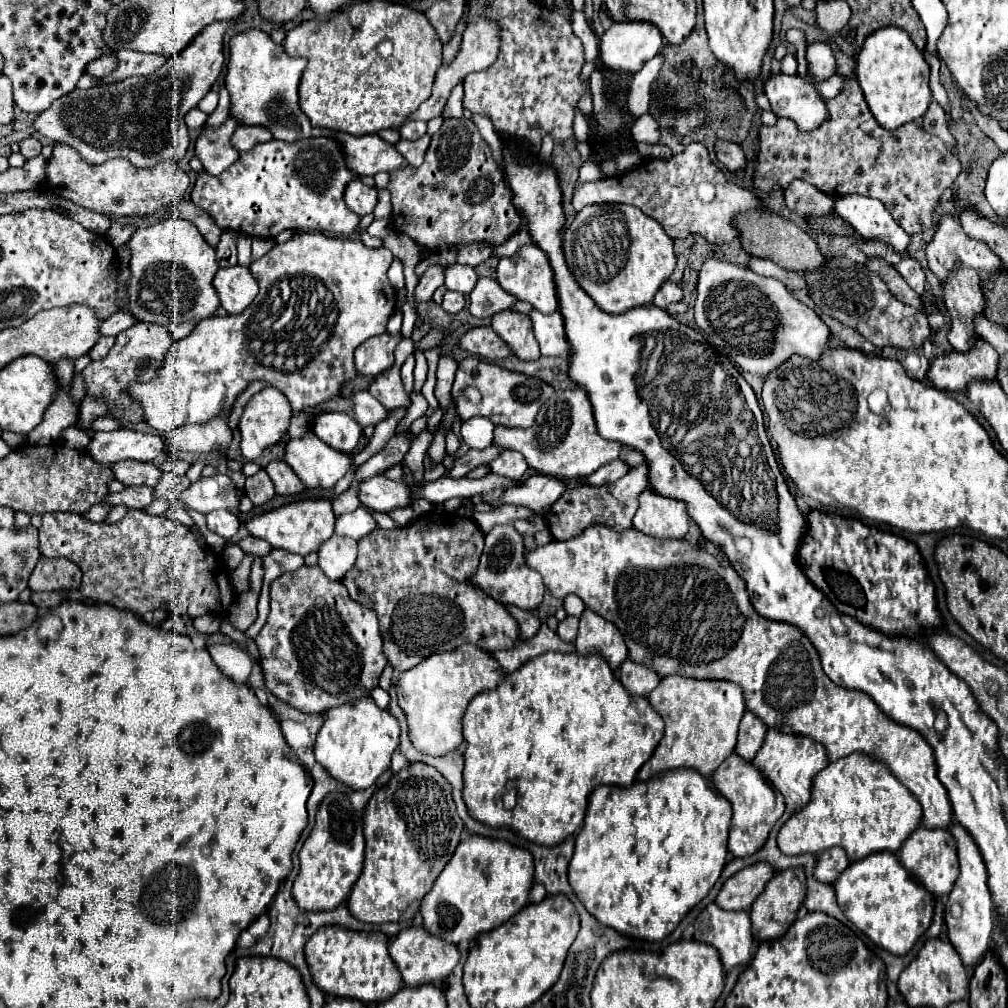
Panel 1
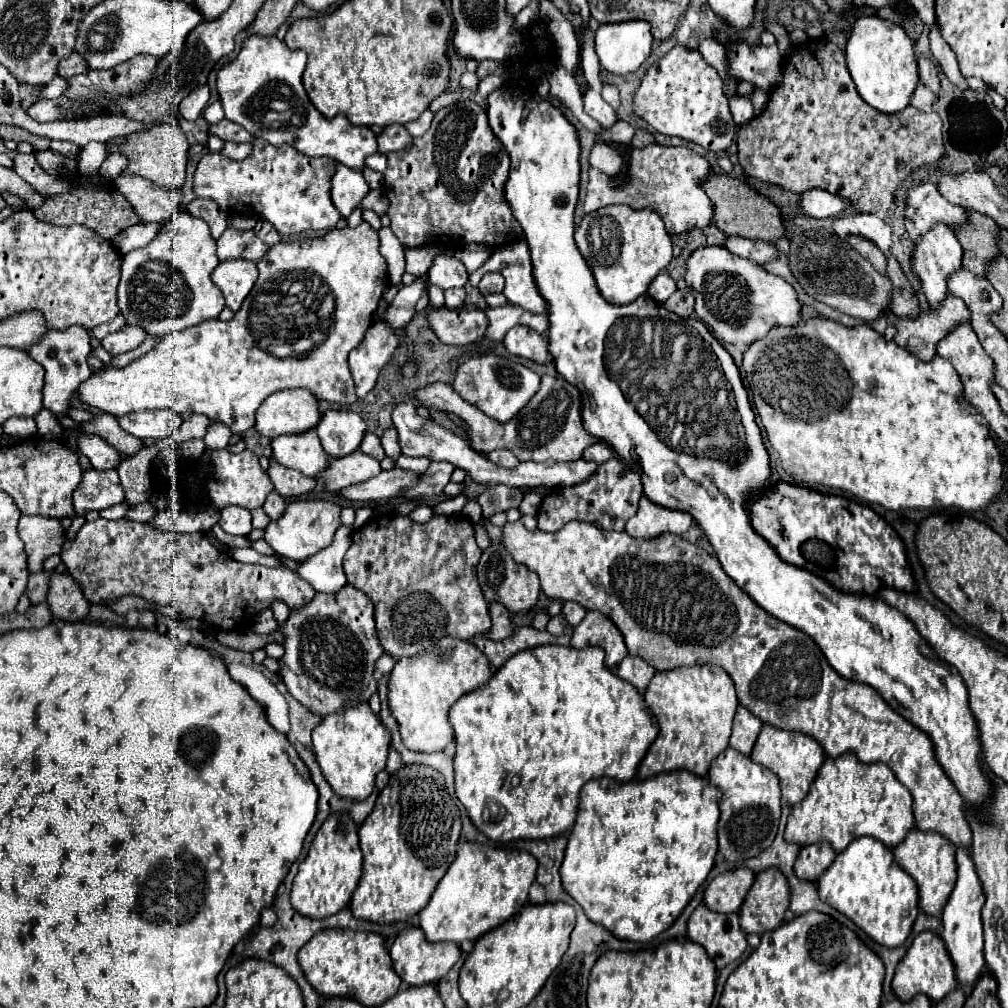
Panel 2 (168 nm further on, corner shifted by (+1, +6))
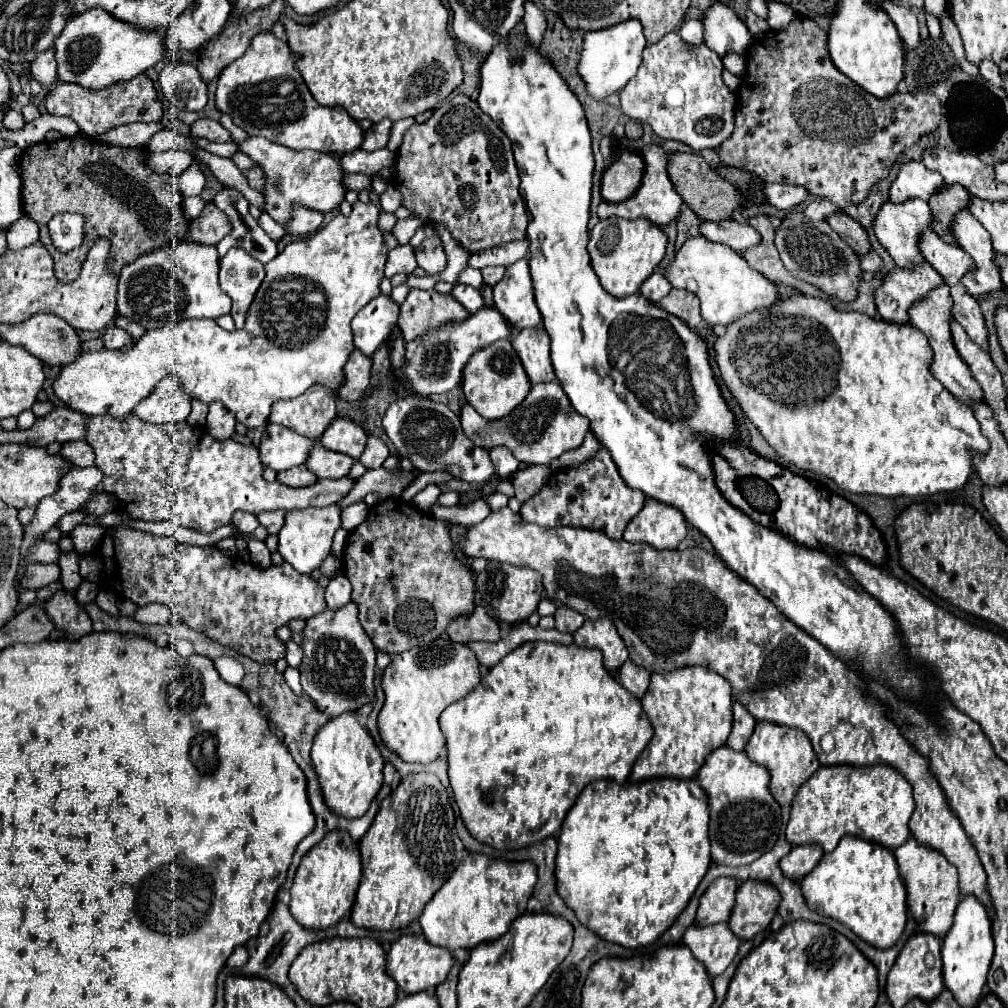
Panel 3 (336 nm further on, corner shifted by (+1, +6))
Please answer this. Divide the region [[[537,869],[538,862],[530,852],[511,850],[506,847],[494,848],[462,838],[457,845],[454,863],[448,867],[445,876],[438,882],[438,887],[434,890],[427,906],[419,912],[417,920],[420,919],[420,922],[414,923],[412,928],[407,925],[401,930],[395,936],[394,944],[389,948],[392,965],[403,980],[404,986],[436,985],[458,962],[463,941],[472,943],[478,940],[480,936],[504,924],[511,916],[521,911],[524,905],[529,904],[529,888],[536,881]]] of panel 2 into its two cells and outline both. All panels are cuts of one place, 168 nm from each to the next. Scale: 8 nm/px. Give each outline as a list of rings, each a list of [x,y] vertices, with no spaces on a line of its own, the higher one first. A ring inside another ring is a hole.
[[[462,838],[454,863],[438,882],[427,906],[419,912],[417,924],[432,942],[472,943],[529,904],[529,888],[536,881],[537,869],[538,862],[530,852],[494,848]]]
[[[414,923],[410,928],[407,925],[395,936],[394,944],[389,948],[392,965],[398,976],[403,980],[404,986],[421,987],[421,984],[438,983],[451,968],[456,965],[461,956],[461,945],[452,942],[432,942],[426,939],[422,927]]]

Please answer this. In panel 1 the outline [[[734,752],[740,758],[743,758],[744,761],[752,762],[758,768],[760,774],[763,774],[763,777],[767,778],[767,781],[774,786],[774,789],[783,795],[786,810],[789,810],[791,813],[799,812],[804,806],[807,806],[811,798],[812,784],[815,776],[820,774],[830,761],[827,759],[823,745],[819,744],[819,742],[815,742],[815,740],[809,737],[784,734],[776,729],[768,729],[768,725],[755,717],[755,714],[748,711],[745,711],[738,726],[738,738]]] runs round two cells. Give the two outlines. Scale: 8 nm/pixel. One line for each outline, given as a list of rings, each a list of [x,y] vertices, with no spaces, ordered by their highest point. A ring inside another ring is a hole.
[[[745,711],[738,726],[738,738],[734,752],[744,761],[752,762],[765,741],[767,731],[768,725],[755,717],[752,712]]]
[[[768,729],[765,741],[752,760],[752,764],[764,778],[778,790],[785,800],[786,810],[791,813],[801,811],[811,798],[815,776],[829,764],[823,745],[809,737],[784,734],[776,729]]]

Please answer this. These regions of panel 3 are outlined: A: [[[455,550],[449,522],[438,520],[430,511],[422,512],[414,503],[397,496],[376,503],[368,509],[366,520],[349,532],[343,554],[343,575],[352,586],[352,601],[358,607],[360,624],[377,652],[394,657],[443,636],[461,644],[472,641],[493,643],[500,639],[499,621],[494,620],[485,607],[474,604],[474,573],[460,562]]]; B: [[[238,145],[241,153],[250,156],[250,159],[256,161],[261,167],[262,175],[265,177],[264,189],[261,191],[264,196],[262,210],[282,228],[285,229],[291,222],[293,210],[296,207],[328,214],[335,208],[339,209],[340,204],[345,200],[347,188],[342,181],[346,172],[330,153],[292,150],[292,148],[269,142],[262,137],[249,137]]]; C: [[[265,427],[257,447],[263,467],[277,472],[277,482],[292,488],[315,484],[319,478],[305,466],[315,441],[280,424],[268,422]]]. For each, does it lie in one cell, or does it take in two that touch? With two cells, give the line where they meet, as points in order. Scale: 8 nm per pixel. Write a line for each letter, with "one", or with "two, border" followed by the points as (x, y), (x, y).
A: two, border (475, 605), (468, 614), (457, 615), (445, 627), (444, 635)
B: one
C: two, border (304, 464), (294, 465), (277, 473)

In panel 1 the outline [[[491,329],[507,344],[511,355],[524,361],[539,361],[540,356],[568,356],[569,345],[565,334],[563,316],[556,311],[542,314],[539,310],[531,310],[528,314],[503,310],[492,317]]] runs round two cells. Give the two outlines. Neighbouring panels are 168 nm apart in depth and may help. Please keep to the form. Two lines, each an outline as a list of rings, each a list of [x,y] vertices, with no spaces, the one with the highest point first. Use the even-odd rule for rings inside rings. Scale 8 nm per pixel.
[[[503,310],[492,317],[491,329],[507,344],[511,355],[524,361],[539,361],[541,351],[528,314]]]
[[[534,309],[529,312],[528,318],[531,320],[532,330],[542,356],[568,356],[569,345],[563,316],[558,311],[542,314]]]

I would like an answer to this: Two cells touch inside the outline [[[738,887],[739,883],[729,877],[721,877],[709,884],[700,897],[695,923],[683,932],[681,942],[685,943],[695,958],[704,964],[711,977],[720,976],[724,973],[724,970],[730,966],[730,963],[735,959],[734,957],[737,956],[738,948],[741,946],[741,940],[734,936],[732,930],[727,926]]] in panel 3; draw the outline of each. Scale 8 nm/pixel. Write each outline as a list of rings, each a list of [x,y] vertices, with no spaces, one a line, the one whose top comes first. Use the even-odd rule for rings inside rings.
[[[721,877],[709,884],[700,897],[695,924],[711,926],[727,923],[730,919],[730,911],[734,907],[738,887],[739,883],[729,877]]]
[[[727,923],[711,926],[690,925],[682,941],[706,967],[711,977],[720,976],[737,956],[741,940],[734,936]]]

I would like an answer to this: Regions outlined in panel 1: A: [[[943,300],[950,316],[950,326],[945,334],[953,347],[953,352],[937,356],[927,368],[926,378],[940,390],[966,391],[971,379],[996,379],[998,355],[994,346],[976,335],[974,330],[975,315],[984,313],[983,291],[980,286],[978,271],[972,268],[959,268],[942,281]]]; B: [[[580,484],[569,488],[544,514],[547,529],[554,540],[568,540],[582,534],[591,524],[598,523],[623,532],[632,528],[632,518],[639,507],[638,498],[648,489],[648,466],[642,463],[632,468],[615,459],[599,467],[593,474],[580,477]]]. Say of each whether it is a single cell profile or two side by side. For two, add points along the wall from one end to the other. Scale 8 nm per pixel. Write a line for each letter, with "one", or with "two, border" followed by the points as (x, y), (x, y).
A: two, border (980, 337), (965, 350), (955, 350)
B: two, border (629, 466), (621, 477), (609, 484), (597, 486), (579, 484)

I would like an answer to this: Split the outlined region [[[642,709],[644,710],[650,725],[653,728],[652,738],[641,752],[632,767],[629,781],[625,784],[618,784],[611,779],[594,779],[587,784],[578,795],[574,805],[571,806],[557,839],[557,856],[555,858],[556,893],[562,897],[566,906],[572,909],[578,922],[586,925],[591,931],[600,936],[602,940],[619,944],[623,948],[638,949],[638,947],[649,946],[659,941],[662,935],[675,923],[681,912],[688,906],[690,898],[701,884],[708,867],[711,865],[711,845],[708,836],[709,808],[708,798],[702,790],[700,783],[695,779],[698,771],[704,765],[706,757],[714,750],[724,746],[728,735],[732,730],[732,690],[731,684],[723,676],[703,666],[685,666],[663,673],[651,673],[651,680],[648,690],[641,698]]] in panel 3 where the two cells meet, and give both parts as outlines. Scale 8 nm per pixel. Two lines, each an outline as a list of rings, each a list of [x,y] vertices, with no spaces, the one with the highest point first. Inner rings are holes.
[[[685,666],[663,673],[651,673],[648,690],[641,698],[650,725],[653,728],[652,738],[641,752],[632,767],[629,783],[654,780],[658,777],[673,777],[681,780],[695,779],[704,765],[706,757],[714,750],[724,746],[732,730],[732,690],[731,684],[723,676],[703,666]]]
[[[658,777],[643,782],[618,784],[611,779],[594,779],[587,784],[571,806],[557,839],[557,856],[555,858],[556,893],[562,897],[566,906],[572,909],[578,922],[586,925],[602,940],[619,944],[623,948],[638,949],[659,941],[662,935],[675,923],[681,912],[688,906],[690,898],[701,884],[708,867],[711,865],[711,845],[708,836],[709,808],[708,798],[697,779],[681,780],[673,777]]]

